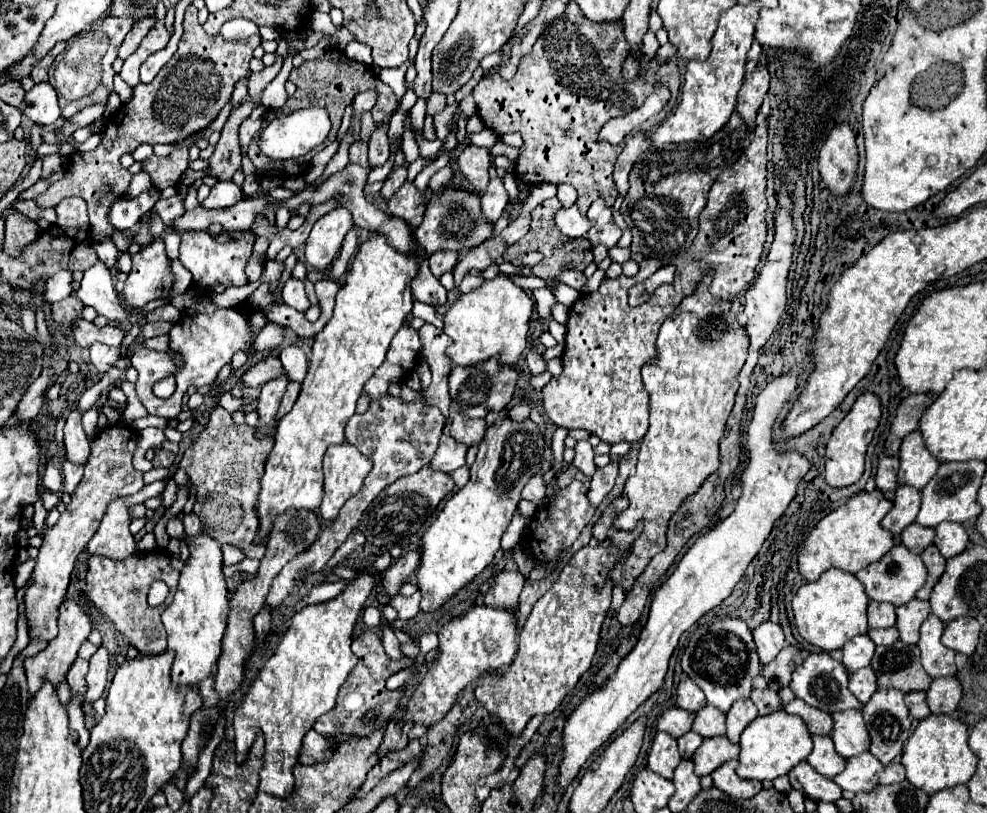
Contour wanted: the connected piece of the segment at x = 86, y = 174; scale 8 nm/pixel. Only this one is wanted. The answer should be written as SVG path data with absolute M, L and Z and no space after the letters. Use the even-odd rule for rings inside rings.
M193 4L185 12L183 28L185 32L173 58L161 68L151 84L139 84L133 88L132 100L123 104L121 110L107 122L101 144L87 154L75 152L69 158L63 180L53 182L41 196L35 198L35 204L39 208L55 208L63 198L69 196L83 198L89 206L89 238L93 242L99 242L113 234L107 212L111 204L125 194L131 182L131 174L127 168L121 166L119 158L133 152L143 142L173 144L187 138L189 134L201 132L217 118L219 110L227 104L235 84L251 74L249 60L253 50L261 44L259 36L241 40L225 40L221 34L211 36L197 22L197 8Z

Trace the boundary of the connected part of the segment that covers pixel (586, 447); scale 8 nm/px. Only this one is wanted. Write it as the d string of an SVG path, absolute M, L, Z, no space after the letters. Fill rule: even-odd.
M588 440L578 441L575 448L575 458L573 458L573 466L575 468L579 468L585 476L593 476L593 472L595 472L595 464L593 464L593 448L591 448L591 444L589 444Z

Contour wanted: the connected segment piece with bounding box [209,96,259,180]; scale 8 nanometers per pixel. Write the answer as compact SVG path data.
M247 96L245 100L241 100L241 104L237 108L231 110L231 116L227 118L223 130L221 130L221 138L219 144L213 152L213 156L209 158L209 170L211 176L217 176L221 180L231 180L233 172L241 168L241 152L239 152L239 126L245 118L251 116L253 108L259 102L251 96Z

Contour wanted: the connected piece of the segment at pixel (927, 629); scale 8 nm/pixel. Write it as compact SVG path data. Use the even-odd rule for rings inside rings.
M933 614L921 624L921 638L917 646L921 650L921 666L931 678L947 678L957 674L955 652L939 640L943 628L945 624L941 624L939 618L933 618Z

